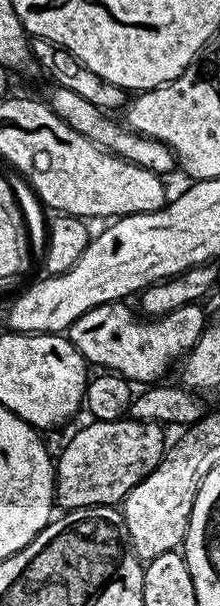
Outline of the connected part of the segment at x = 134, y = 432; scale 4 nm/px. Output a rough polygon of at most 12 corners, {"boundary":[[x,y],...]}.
{"boundary":[[95,422],[56,458],[63,511],[113,506],[162,460],[157,422]]}

